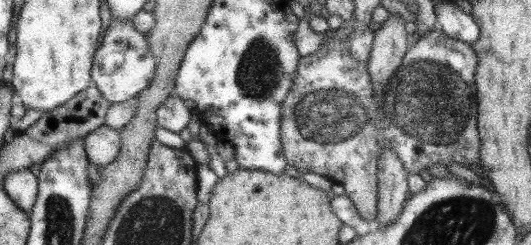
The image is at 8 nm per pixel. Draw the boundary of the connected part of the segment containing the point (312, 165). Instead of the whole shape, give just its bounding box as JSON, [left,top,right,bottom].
[281,28,481,223]

